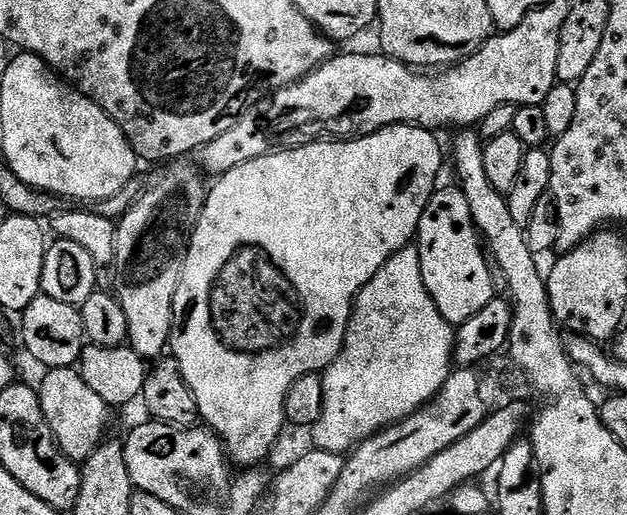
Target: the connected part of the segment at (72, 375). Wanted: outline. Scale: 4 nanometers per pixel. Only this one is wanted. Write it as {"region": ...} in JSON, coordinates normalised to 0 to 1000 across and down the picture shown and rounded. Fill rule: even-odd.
{"region":[[[123,715],[83,717],[72,728],[75,732],[69,736],[67,748],[64,746],[61,755],[61,773],[67,777],[67,796],[77,829],[83,829],[83,845],[93,866],[102,876],[102,883],[108,883],[116,895],[134,899],[156,874],[156,866],[171,847],[169,823],[175,817],[177,788],[169,786],[166,775],[159,775],[159,767],[153,767],[153,759],[147,759],[147,751],[140,751],[140,744],[134,744],[131,726]]]}

